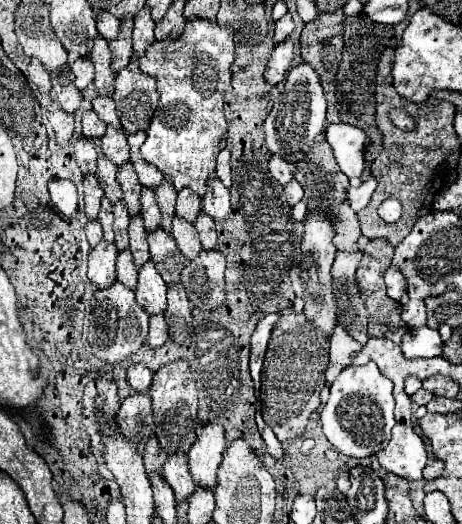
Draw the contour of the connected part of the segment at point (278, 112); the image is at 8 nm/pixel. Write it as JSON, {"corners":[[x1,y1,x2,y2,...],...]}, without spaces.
{"corners":[[300,64,288,72,280,102,274,104,272,112,264,122,264,144,270,150,270,154,280,156,290,164,296,164,296,160,300,160,310,150,310,146,314,146,316,136,322,132,326,132,324,92,312,66]]}

